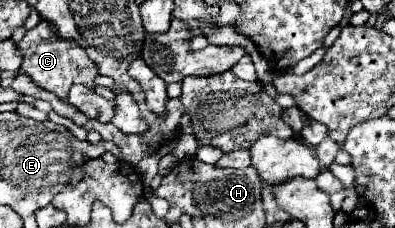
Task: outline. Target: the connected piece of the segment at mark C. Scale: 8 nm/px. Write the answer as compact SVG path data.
M27 30L27 34L23 36L23 40L17 46L23 52L21 72L29 74L37 86L57 94L61 100L65 100L65 96L69 94L69 88L73 84L83 84L95 89L95 78L99 76L97 64L93 64L93 60L89 60L85 48L81 48L75 40L63 40L57 36L55 30L51 30L51 34L47 38L31 42L29 30Z

